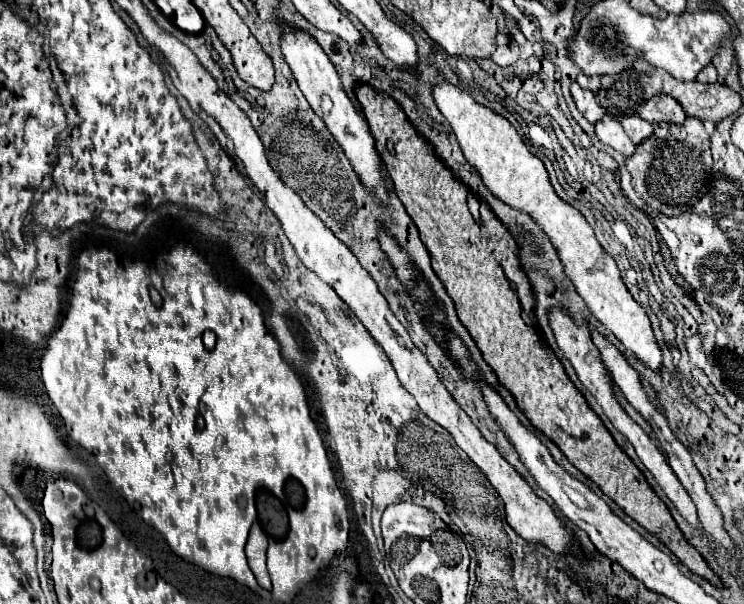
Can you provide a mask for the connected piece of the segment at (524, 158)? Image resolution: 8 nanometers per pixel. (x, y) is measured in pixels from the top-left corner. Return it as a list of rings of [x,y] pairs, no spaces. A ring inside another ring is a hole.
[[[452,83],[434,85],[432,95],[438,111],[446,117],[452,131],[456,133],[466,161],[478,169],[484,185],[504,203],[520,211],[526,211],[536,219],[536,223],[556,245],[564,271],[574,283],[578,295],[588,305],[590,313],[608,331],[612,331],[618,337],[618,341],[626,349],[630,349],[648,369],[660,373],[662,349],[654,337],[646,311],[642,309],[640,303],[634,301],[634,297],[626,289],[616,261],[598,243],[588,221],[580,215],[578,209],[574,209],[556,195],[554,187],[550,185],[544,163],[536,155],[526,151],[526,143],[522,141],[518,131],[510,125],[510,121],[490,111],[488,107],[476,103],[466,91],[454,87]]]

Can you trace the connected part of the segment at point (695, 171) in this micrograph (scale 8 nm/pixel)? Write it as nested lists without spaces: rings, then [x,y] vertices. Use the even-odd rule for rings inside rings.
[[[688,117],[682,125],[656,123],[654,133],[636,145],[636,153],[626,157],[626,169],[632,175],[632,185],[638,197],[654,211],[676,217],[696,205],[708,191],[712,175],[710,135],[700,119]]]

